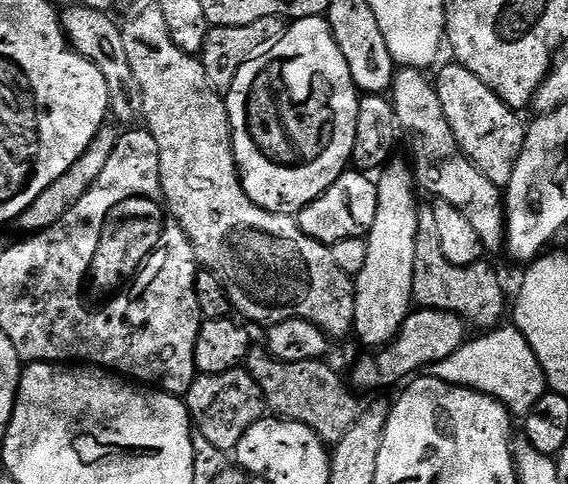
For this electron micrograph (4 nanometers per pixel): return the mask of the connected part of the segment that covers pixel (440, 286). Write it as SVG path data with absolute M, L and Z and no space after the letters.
M434 241L423 242L416 249L414 266L414 303L419 308L432 311L447 311L459 315L467 324L474 323L478 329L494 329L503 322L502 314L507 314L508 299L502 292L502 283L498 275L486 261L473 263L471 267L457 267L438 251Z

